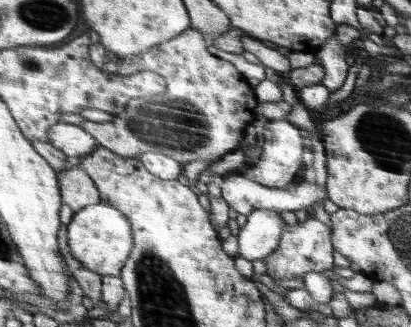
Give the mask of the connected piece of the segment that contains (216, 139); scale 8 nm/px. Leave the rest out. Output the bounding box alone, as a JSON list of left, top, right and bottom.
[80,27,257,165]

